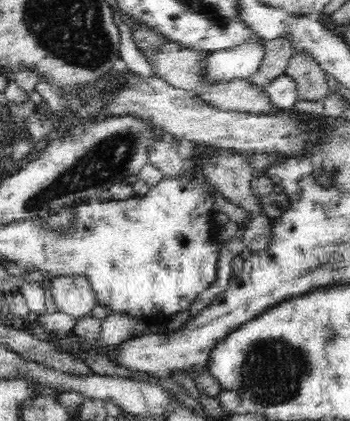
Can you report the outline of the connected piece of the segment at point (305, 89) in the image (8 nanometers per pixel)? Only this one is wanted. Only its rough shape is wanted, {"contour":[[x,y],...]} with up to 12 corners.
{"contour":[[293,51],[285,74],[300,100],[331,93],[327,73],[305,51]]}

